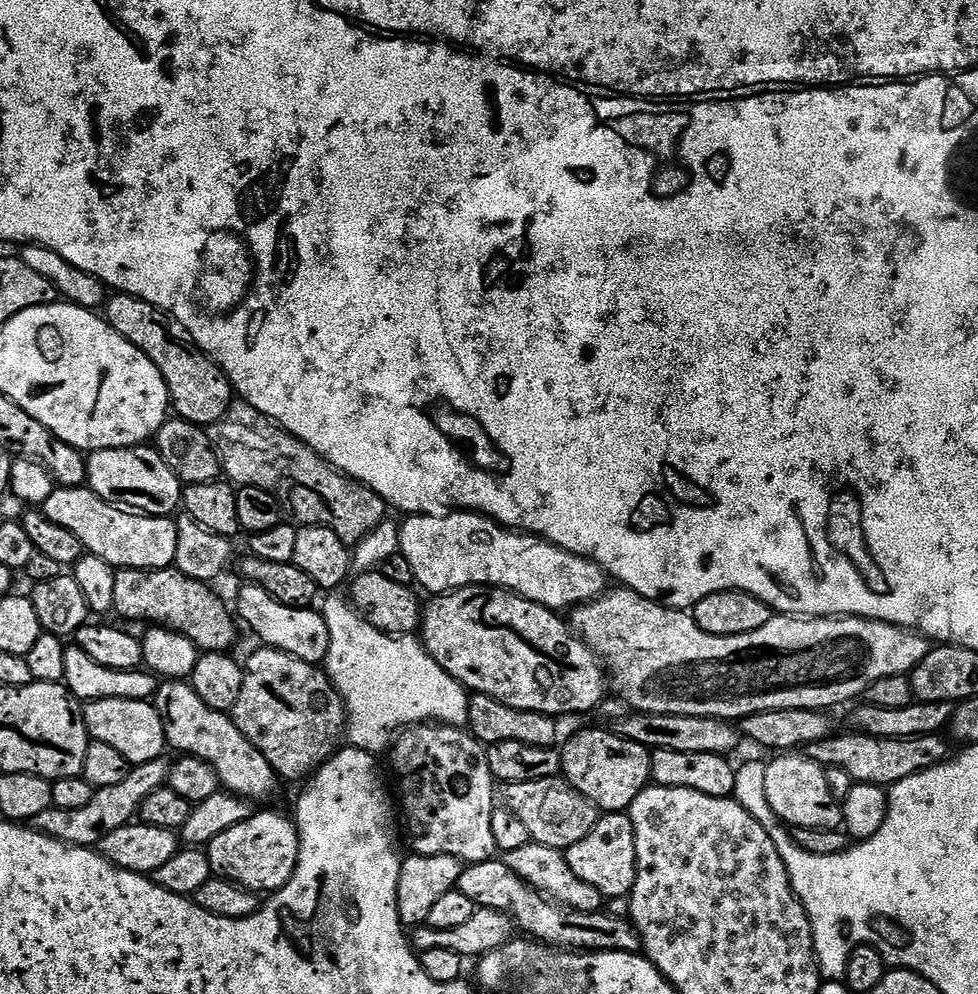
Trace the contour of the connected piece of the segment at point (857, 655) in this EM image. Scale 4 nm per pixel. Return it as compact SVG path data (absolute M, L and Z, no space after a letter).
M617 587L617 592L605 591L597 600L589 604L578 604L570 612L570 627L596 656L600 657L607 679L617 697L628 705L633 713L649 712L650 714L674 714L675 716L711 716L729 722L739 722L750 714L758 714L766 710L794 710L795 708L815 708L817 710L832 710L835 704L844 704L855 696L863 697L878 678L891 676L908 676L926 658L930 651L930 641L927 636L912 631L911 628L900 628L897 624L887 624L881 620L861 620L858 616L843 618L801 618L787 614L776 614L766 626L759 630L750 630L750 634L737 636L715 636L706 634L706 630L699 628L687 611L674 608L665 608L654 600L647 600L632 588Z

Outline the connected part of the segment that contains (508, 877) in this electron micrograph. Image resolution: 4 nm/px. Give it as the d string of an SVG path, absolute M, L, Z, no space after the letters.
M493 858L486 862L469 864L464 867L460 875L458 891L466 894L470 902L474 902L477 908L489 908L495 912L506 912L513 918L518 918L518 928L521 933L527 934L533 941L548 945L549 948L559 948L569 952L635 952L641 951L640 936L631 919L620 916L607 916L607 911L599 912L573 912L543 896L535 888L531 888L526 881L518 878L510 866L506 866L503 859Z

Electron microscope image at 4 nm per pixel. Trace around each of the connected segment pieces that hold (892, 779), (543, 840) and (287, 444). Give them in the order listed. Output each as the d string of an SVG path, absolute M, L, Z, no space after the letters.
M833 734L825 740L819 740L808 745L806 755L814 762L823 764L825 768L846 770L850 778L857 784L879 784L891 786L902 778L910 778L919 772L930 770L934 766L944 763L949 759L949 741L943 735L915 736L905 740L894 738L878 738L877 736L839 736Z
M560 776L542 778L538 782L505 784L502 804L526 825L535 843L561 850L574 846L574 842L582 842L582 838L594 830L602 815L594 802L578 794L578 790L574 790L574 786Z
M233 402L228 407L228 413L218 422L207 425L206 428L210 442L220 459L220 467L223 475L233 485L245 488L257 488L272 493L280 502L280 507L285 513L288 512L297 525L303 526L309 523L308 507L311 504L324 504L324 512L327 523L342 538L342 542L349 546L355 546L370 534L389 515L390 509L377 492L352 480L342 472L337 472L328 461L324 460L313 448L308 448L297 436L292 436L286 429L280 427L276 421L264 416L254 406L243 402Z

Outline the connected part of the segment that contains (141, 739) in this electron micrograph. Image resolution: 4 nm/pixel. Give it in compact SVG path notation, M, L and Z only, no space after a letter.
M102 698L87 701L83 710L89 737L119 750L128 764L154 762L165 755L168 739L155 703L134 698Z

